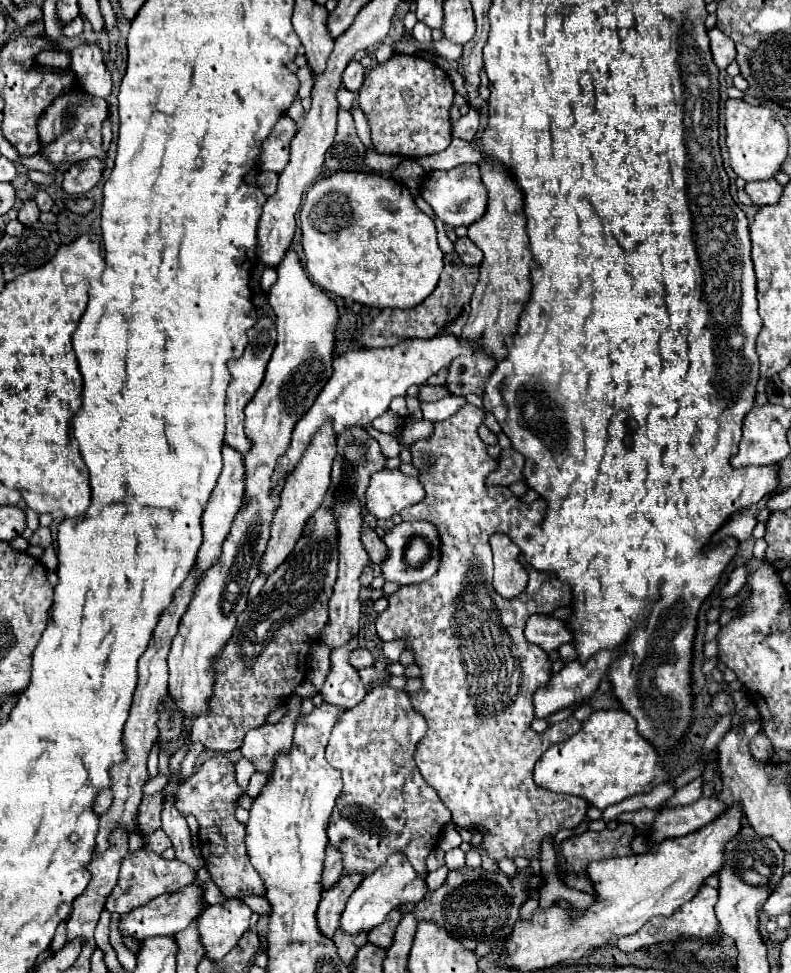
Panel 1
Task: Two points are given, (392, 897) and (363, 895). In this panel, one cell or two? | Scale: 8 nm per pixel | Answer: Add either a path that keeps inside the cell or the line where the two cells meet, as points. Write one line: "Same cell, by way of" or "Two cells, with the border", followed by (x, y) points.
Same cell, by way of (378, 889)

